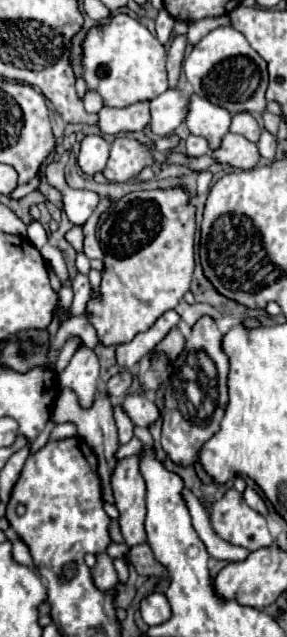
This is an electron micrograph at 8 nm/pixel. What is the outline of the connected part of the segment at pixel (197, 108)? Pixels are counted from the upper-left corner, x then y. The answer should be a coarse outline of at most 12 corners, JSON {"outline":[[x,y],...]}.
{"outline":[[188,96],[186,126],[210,150],[230,128],[230,112]]}

